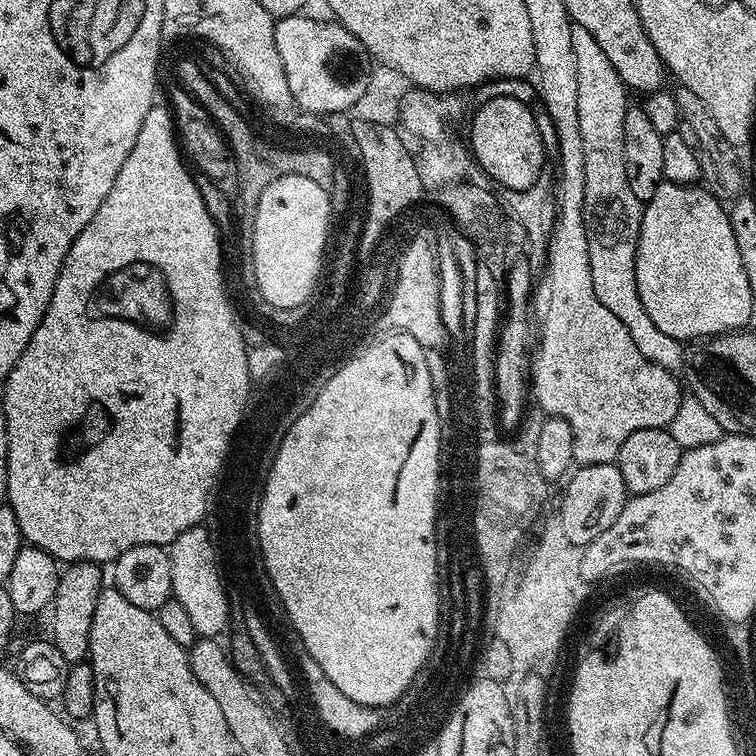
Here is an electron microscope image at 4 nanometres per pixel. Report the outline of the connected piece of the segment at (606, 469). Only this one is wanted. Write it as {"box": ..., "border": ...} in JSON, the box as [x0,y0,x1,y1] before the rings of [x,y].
{"box":[558,463,630,546],"border":[[[615,463],[585,464],[577,467],[567,477],[564,486],[558,523],[569,545],[583,546],[594,542],[594,538],[598,538],[602,530],[607,530],[614,518],[618,518],[618,514],[622,514],[622,506],[630,499],[626,482],[622,482],[622,474],[616,469]]]}

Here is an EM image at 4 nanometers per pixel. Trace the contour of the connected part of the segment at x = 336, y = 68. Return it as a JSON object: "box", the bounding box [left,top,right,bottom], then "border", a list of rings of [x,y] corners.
{"box":[276,15,365,111],"border":[[[304,15],[281,16],[276,20],[276,45],[278,54],[282,54],[282,66],[286,66],[290,93],[296,92],[300,101],[314,111],[343,110],[343,106],[351,104],[361,92],[358,62],[365,55],[364,46],[339,22],[311,20]]]}

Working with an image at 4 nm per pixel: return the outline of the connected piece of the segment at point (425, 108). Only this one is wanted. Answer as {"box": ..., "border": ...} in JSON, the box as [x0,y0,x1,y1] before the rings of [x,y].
{"box":[399,86,477,186],"border":[[[412,86],[399,104],[399,110],[402,111],[399,136],[402,136],[402,144],[414,160],[414,166],[418,167],[418,174],[425,183],[430,184],[433,178],[436,178],[437,185],[440,186],[459,183],[473,179],[473,174],[477,173],[475,157],[467,145],[463,145],[457,138],[457,129],[452,126],[452,122],[460,116],[460,108],[464,103],[459,95],[453,93],[426,91],[425,88]]]}

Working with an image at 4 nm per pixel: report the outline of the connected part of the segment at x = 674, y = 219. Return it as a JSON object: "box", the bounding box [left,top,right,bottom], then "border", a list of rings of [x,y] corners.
{"box":[636,182,754,342],"border":[[[662,182],[654,190],[640,223],[636,281],[646,314],[670,338],[695,342],[749,327],[754,298],[730,230],[728,208],[707,187]]]}

